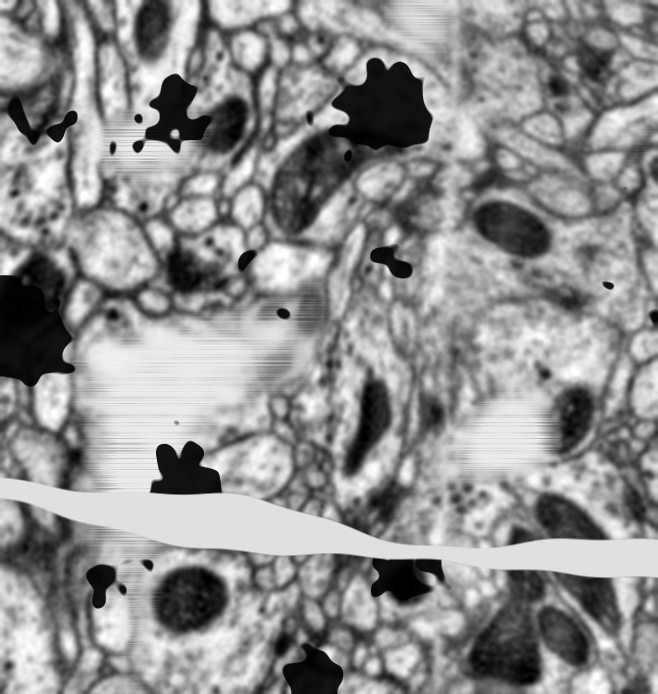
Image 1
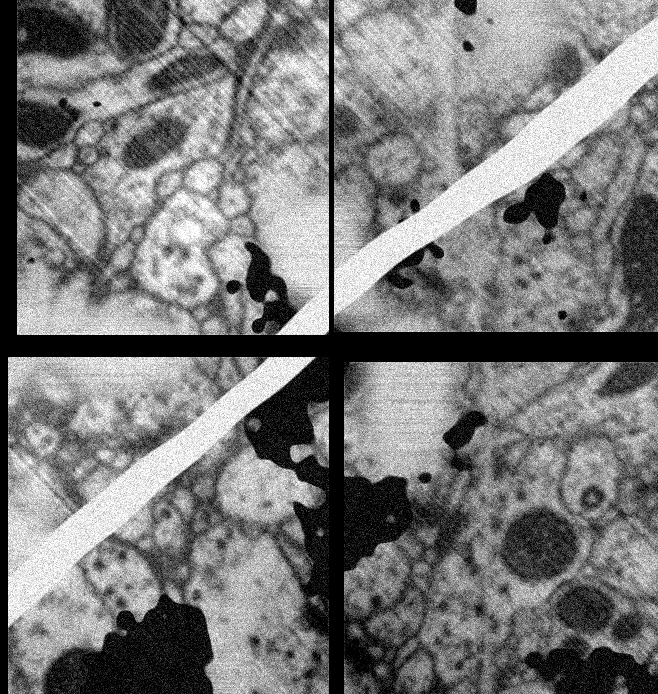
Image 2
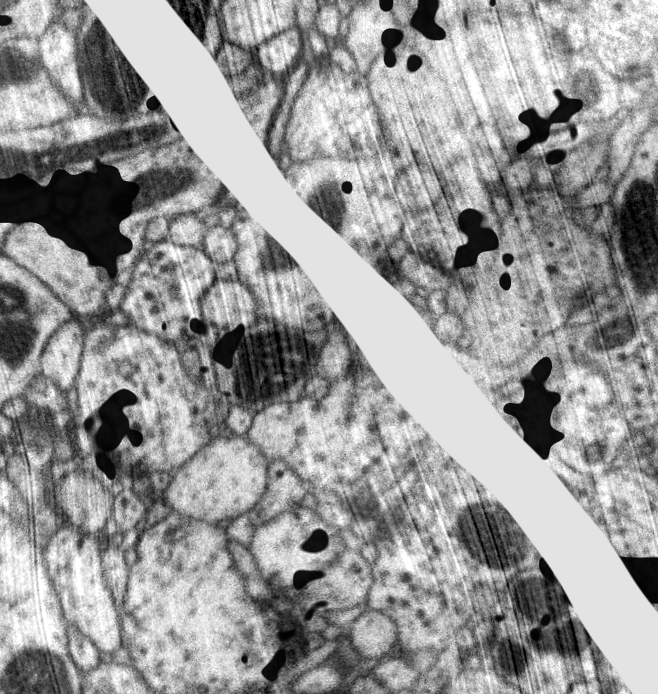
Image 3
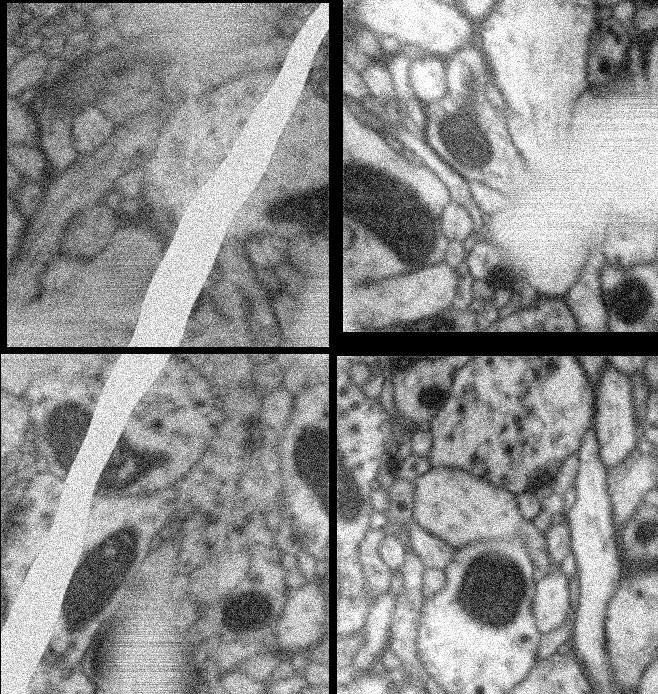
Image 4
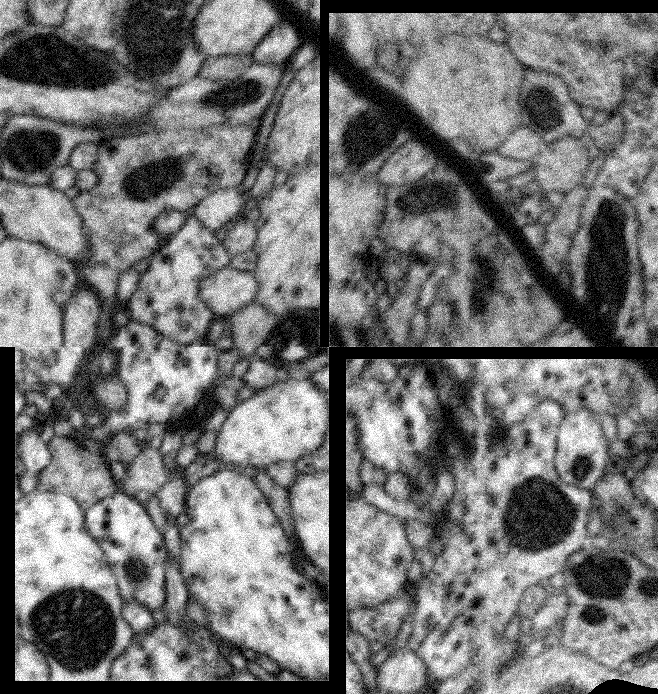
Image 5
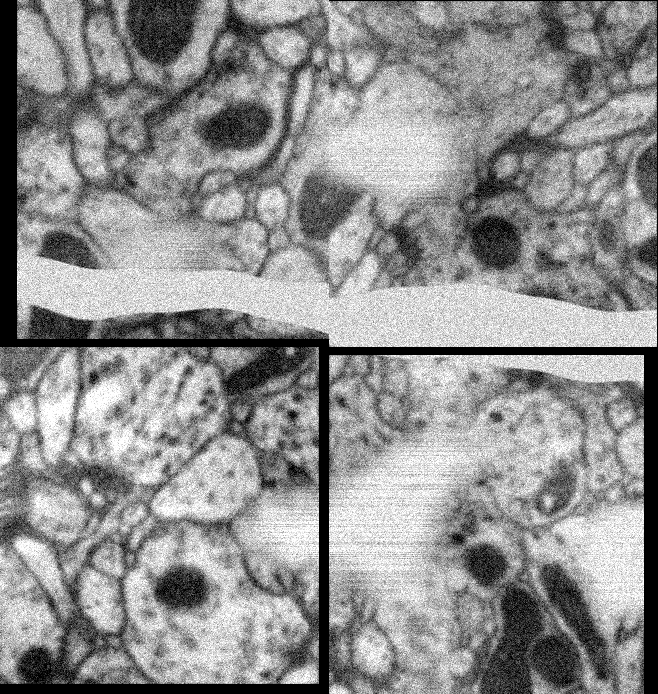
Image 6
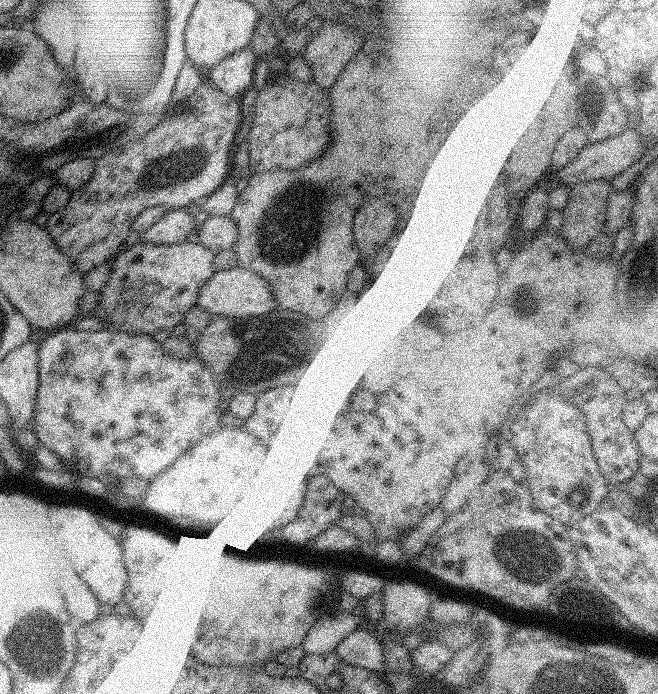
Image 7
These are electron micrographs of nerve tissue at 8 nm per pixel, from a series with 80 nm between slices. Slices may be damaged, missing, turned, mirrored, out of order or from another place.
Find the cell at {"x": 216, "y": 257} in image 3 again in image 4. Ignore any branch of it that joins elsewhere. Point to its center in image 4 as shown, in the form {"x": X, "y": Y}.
{"x": 457, "y": 222}

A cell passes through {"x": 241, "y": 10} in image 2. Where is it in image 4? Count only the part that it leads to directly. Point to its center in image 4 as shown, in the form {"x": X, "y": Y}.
{"x": 429, "y": 80}

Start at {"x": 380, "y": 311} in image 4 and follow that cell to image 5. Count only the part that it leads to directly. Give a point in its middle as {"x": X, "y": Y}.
{"x": 226, "y": 293}

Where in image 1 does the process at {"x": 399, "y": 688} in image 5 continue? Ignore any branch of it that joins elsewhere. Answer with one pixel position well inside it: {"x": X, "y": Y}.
{"x": 358, "y": 608}

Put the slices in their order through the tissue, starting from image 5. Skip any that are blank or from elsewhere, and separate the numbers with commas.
5, 2, 3, 7, 6, 1, 4

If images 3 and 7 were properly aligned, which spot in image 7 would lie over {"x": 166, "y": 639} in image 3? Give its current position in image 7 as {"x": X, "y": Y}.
{"x": 222, "y": 597}

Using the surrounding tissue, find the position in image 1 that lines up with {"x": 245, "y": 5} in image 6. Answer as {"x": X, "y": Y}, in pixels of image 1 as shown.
{"x": 215, "y": 13}

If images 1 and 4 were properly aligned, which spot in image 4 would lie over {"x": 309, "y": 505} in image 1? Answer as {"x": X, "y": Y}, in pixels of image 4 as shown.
{"x": 390, "y": 540}

